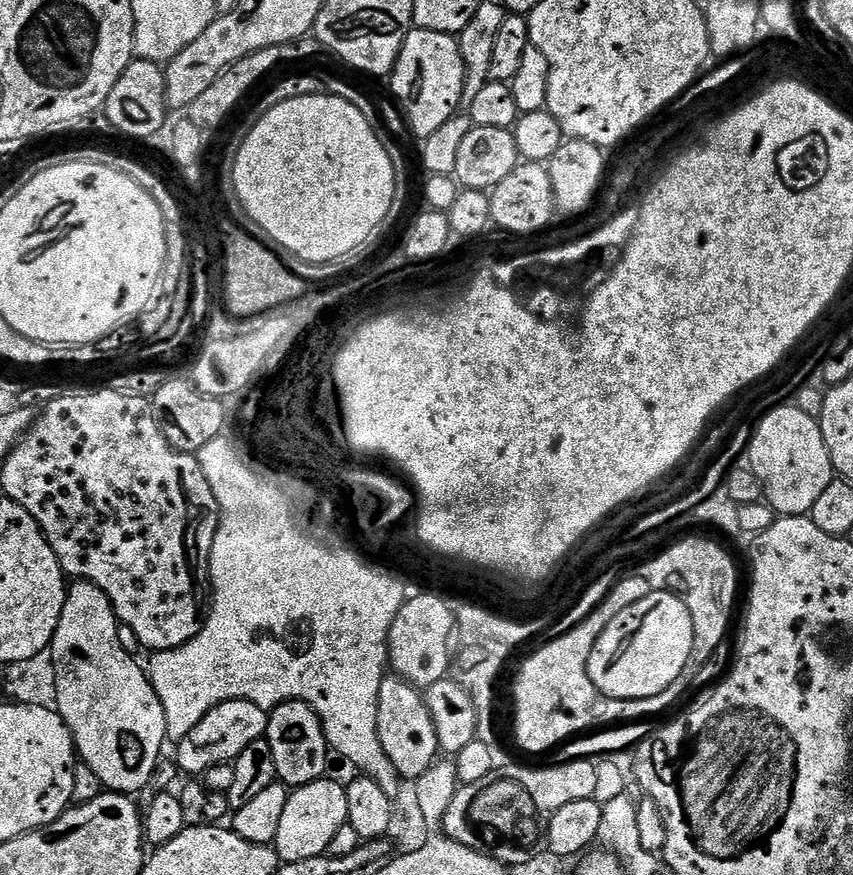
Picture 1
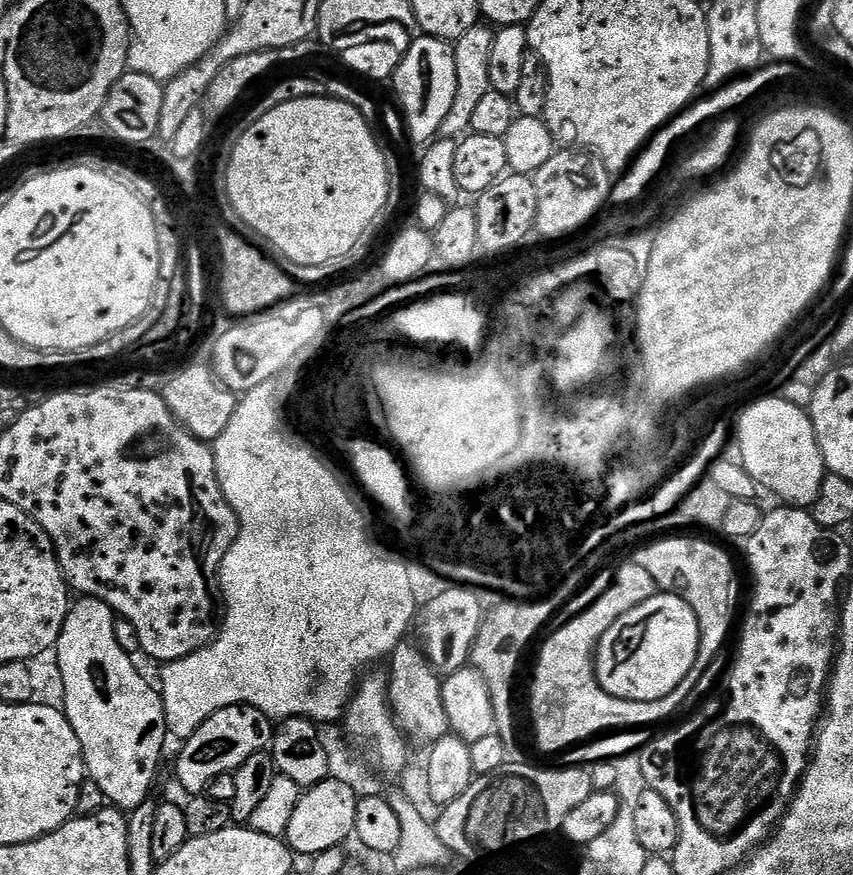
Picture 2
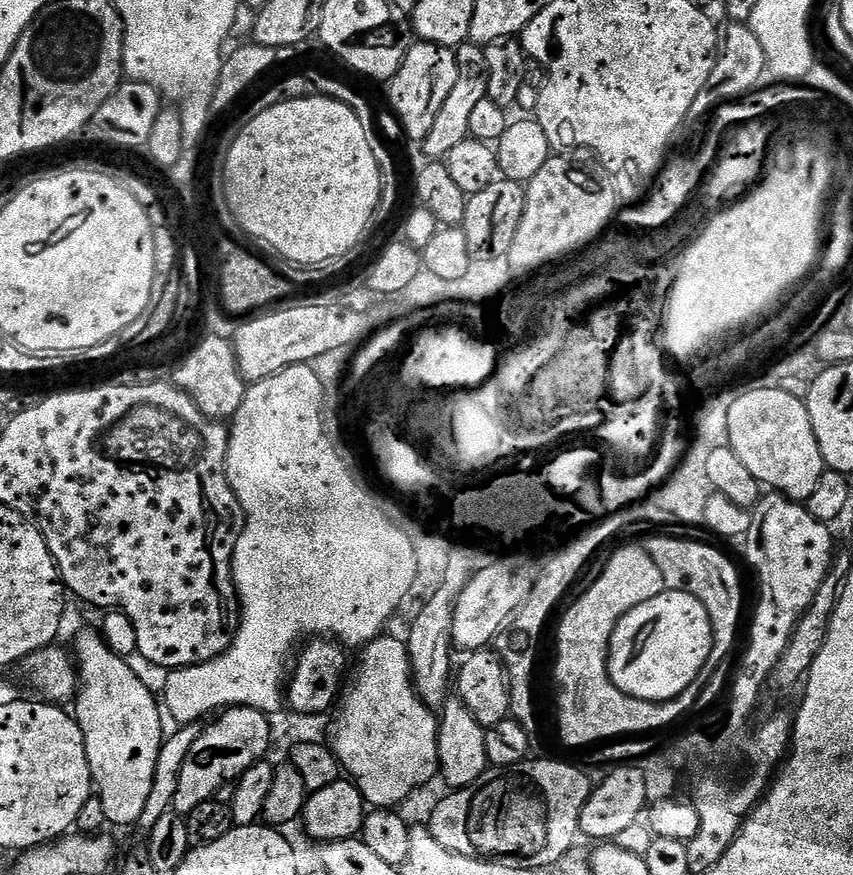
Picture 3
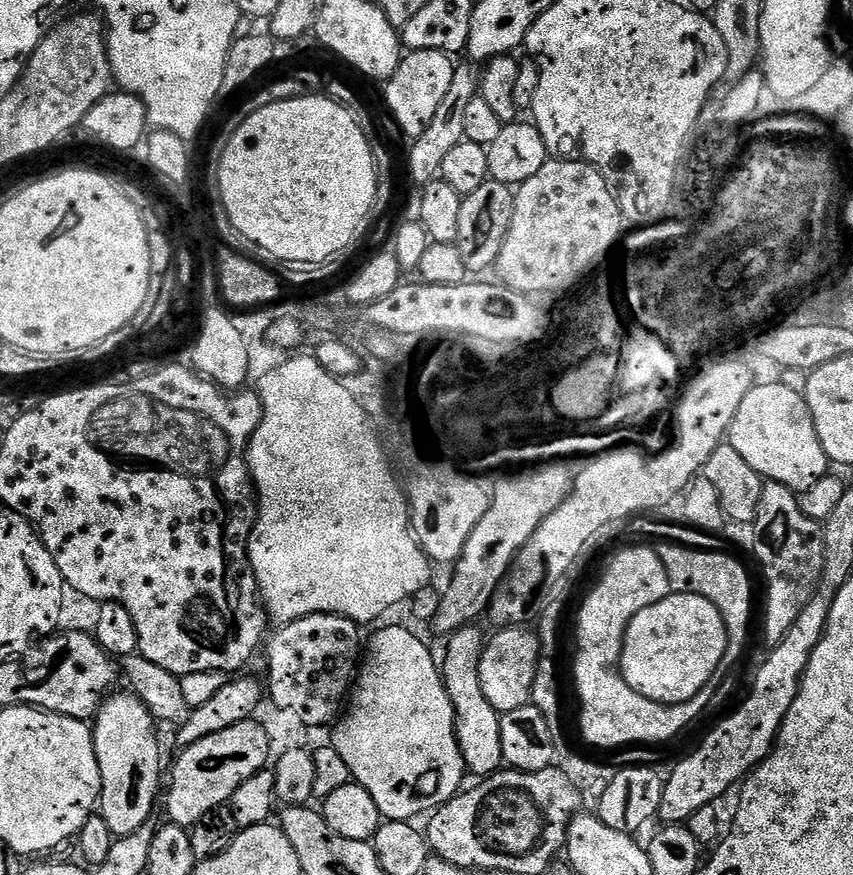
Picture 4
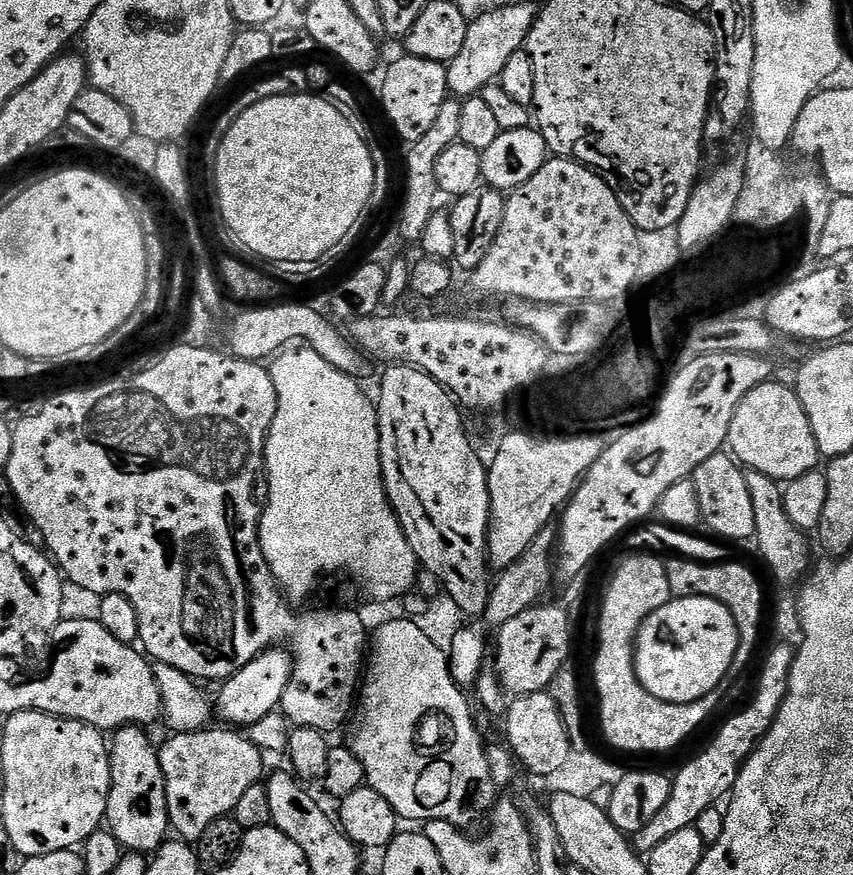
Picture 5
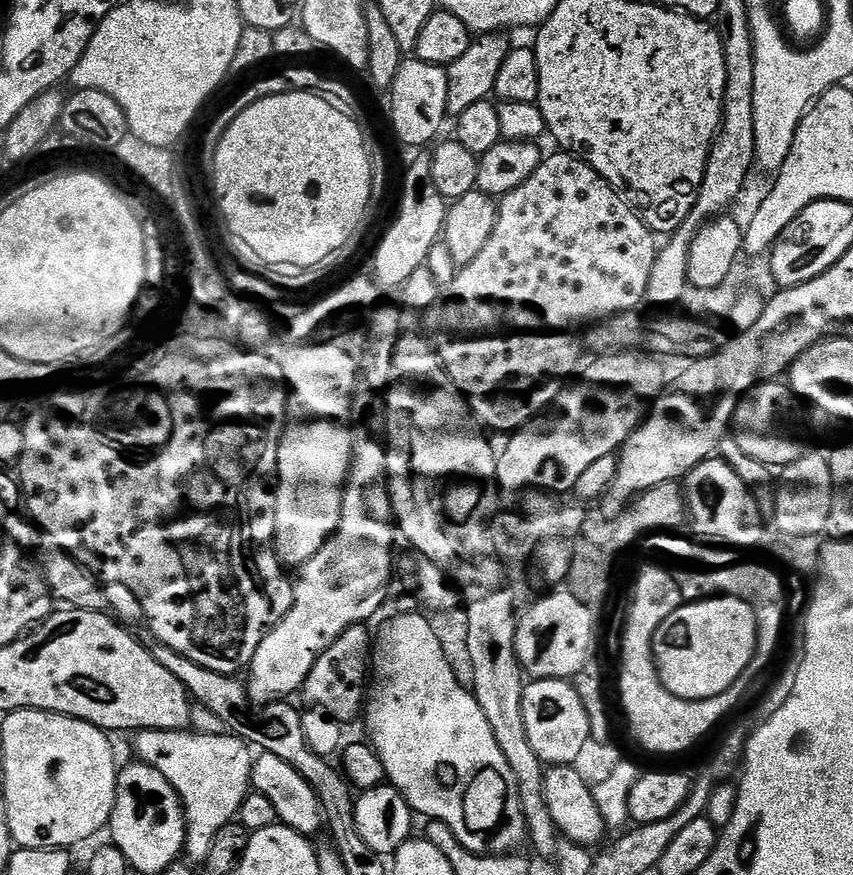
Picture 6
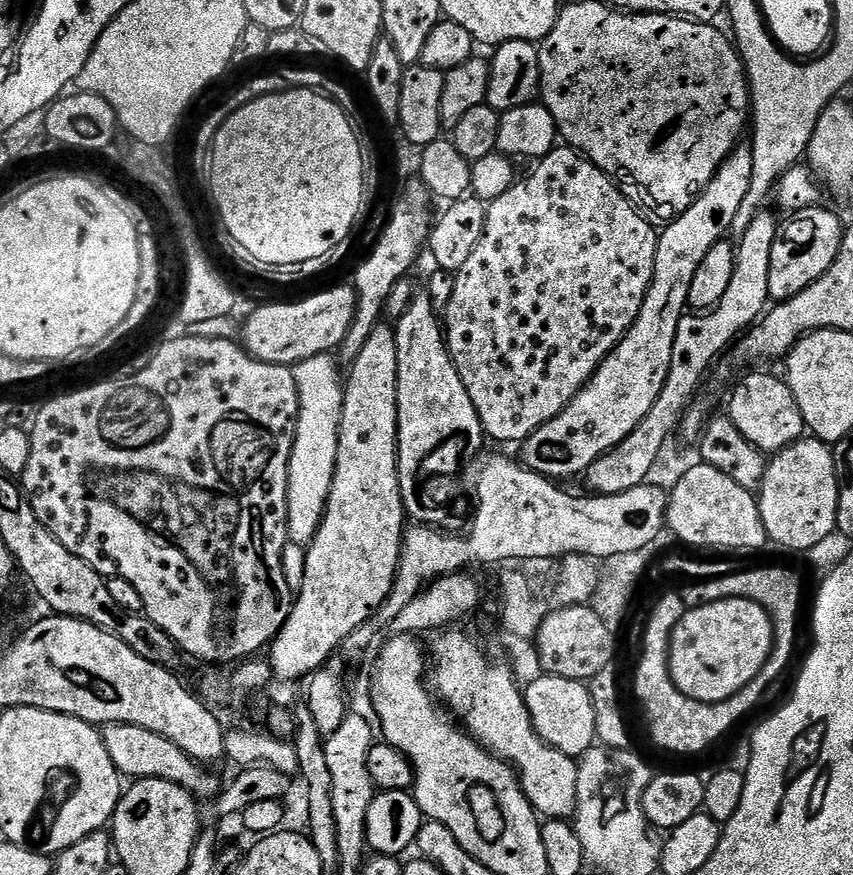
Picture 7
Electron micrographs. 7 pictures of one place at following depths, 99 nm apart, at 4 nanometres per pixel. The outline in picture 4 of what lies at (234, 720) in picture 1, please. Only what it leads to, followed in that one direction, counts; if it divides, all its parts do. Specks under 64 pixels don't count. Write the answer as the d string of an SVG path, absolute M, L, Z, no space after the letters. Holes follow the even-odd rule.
M249 718L194 742L179 754L172 764L172 781L166 784L167 819L180 828L191 829L210 810L225 807L246 778L265 771L264 763L270 760L270 743L266 730Z

